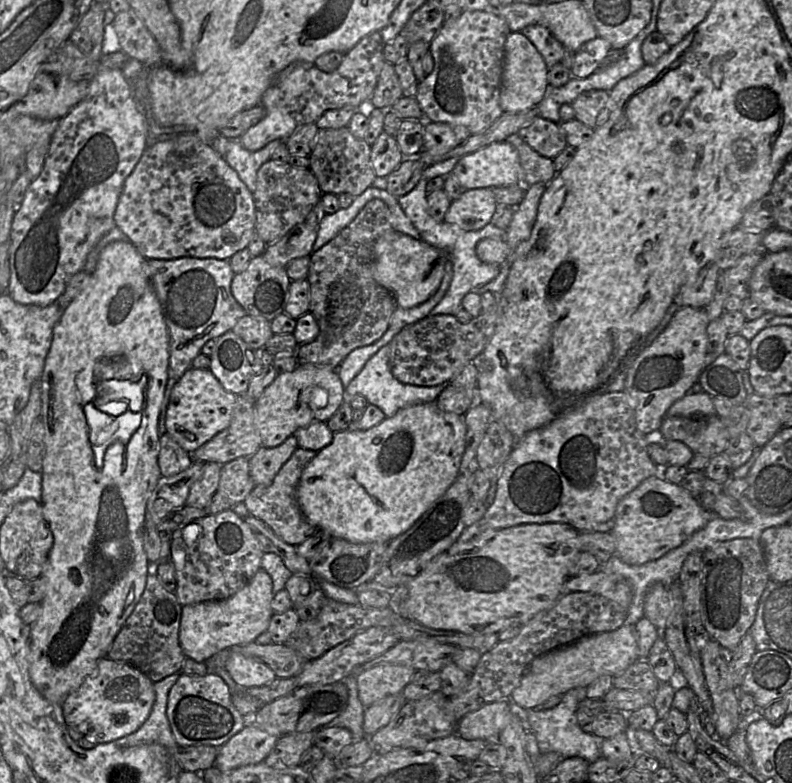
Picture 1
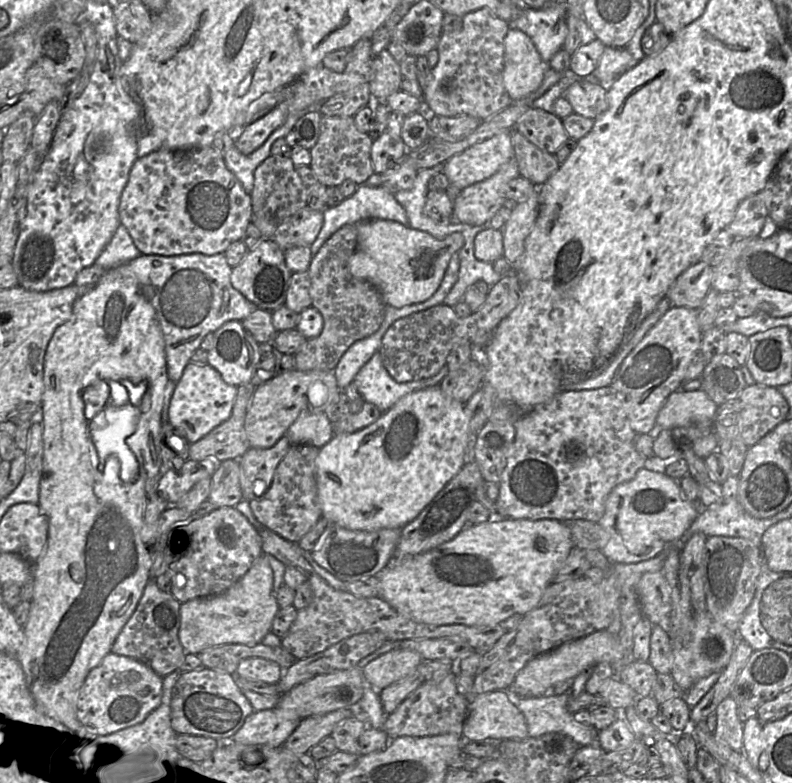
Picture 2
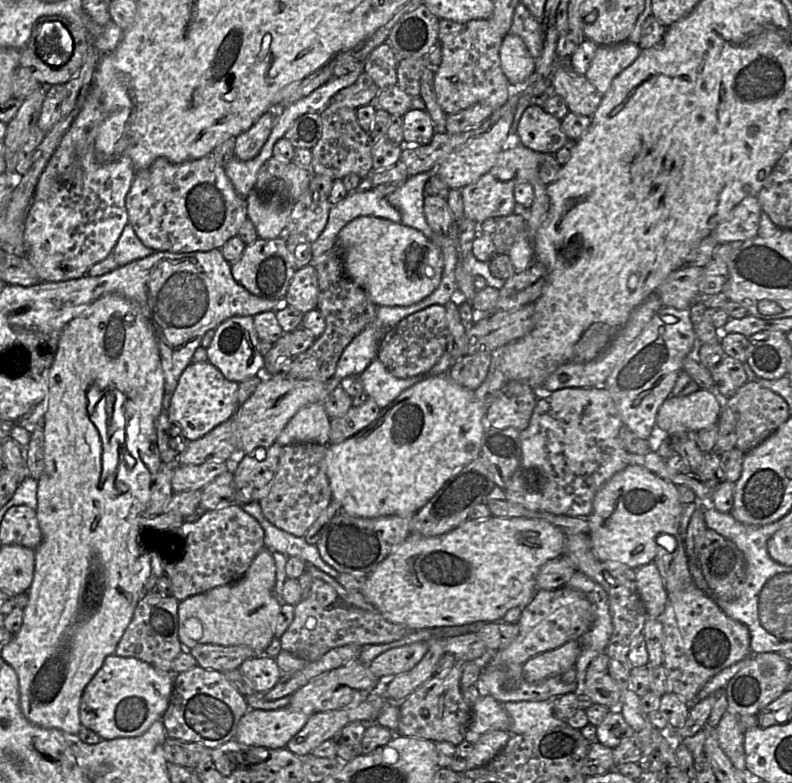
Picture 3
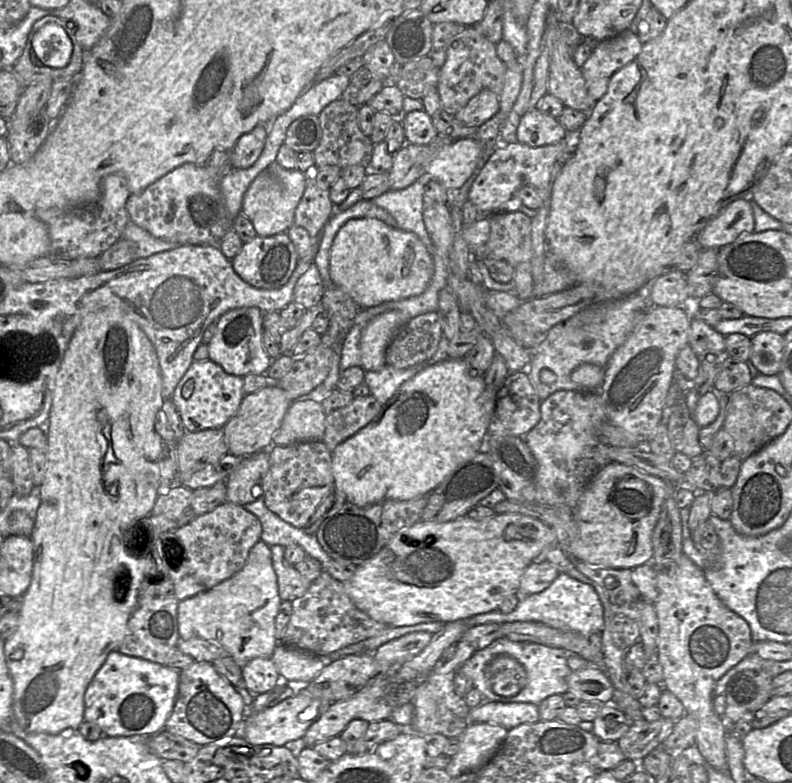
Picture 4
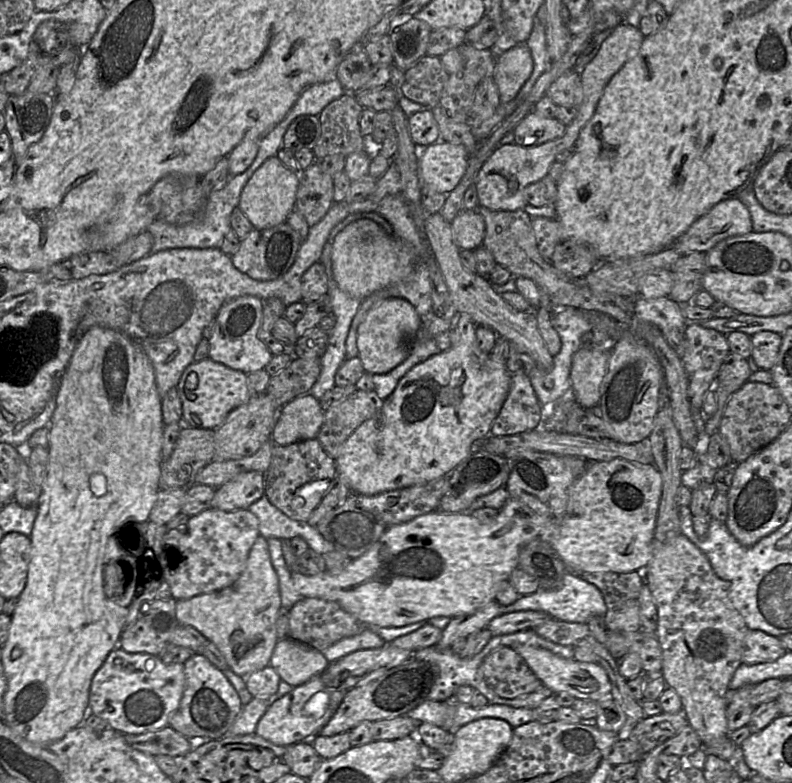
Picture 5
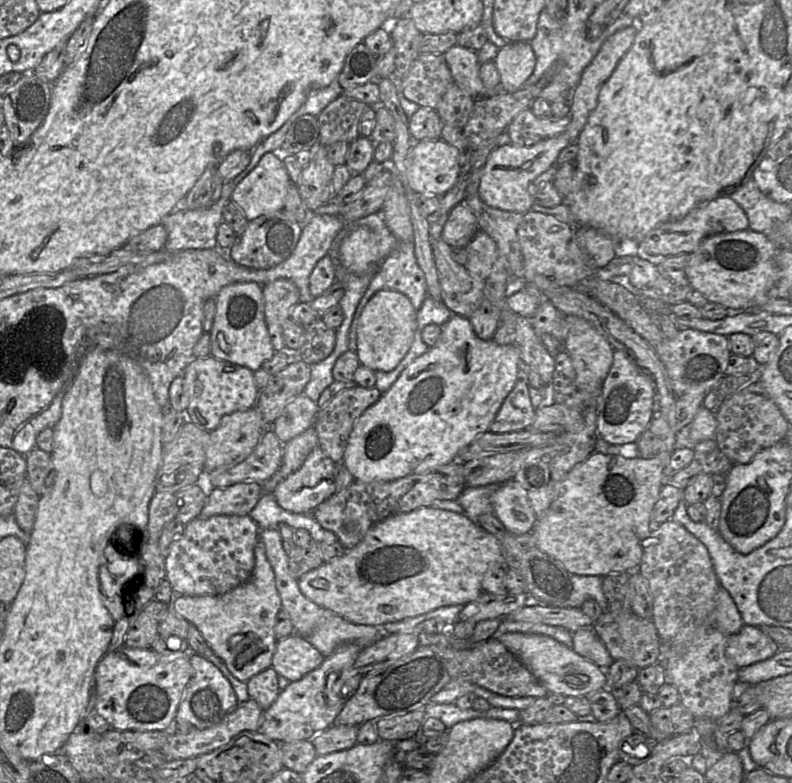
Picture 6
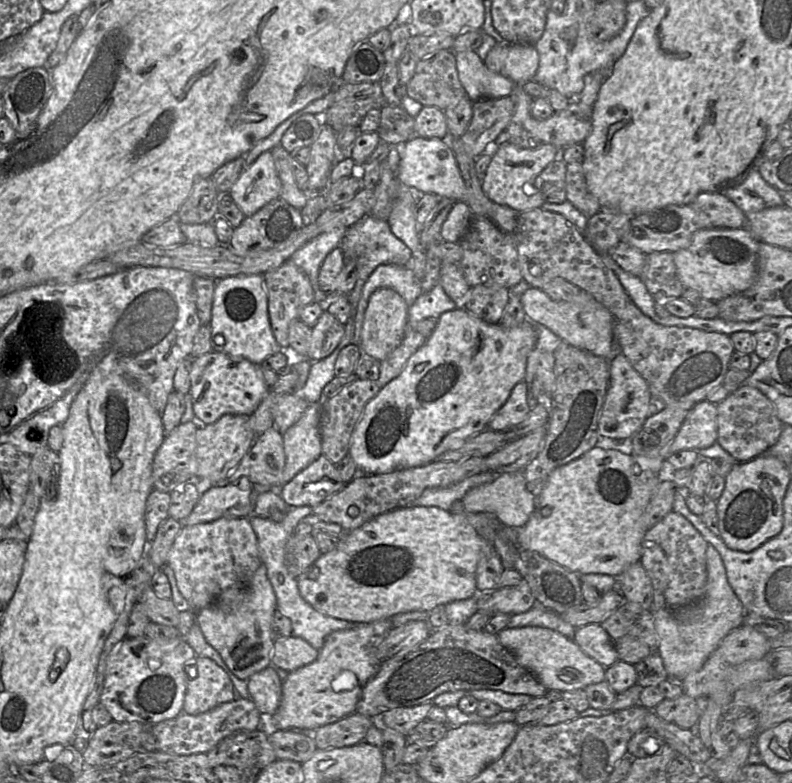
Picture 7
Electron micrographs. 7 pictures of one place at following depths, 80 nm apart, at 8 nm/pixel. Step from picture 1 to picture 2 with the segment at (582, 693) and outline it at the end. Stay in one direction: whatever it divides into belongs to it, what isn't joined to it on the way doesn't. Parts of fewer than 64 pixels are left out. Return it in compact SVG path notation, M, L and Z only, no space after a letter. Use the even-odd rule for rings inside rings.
M570 688L569 690L567 690L562 695L559 696L543 696L529 699L523 699L518 697L511 691L511 689L507 690L506 692L509 701L523 714L527 724L529 737L536 738L544 734L556 733L571 737L580 747L591 745L591 743L599 745L596 739L594 740L591 739L591 727L584 727L575 722L573 719L573 714L569 713L569 711L567 710L567 702L571 696L570 690L572 689Z

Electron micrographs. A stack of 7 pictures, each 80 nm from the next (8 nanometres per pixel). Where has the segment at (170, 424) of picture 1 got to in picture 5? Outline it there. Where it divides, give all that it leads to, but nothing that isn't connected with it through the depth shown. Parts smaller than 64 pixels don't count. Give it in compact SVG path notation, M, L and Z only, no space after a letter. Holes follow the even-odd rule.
M209 357L202 361L191 363L184 370L176 386L182 403L183 424L197 429L218 428L231 411L247 403L253 395L247 379L247 374L244 372L228 368L221 363L211 360ZM191 373L196 373L198 378L197 388L192 392L186 388L186 381ZM189 393L196 395L196 399L190 400L187 397Z

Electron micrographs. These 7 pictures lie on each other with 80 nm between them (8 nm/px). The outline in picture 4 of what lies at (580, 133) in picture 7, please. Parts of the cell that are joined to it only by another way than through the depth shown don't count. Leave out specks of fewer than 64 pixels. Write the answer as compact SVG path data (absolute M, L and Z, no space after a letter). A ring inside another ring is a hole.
M533 107L521 117L516 137L519 143L540 147L564 140L568 132L557 118Z

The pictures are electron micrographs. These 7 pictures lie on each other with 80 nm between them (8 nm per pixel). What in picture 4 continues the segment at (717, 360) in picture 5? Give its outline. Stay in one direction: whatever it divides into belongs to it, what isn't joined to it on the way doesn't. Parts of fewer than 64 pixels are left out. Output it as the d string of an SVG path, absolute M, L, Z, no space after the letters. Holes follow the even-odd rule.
M696 318L690 320L689 345L698 358L711 353L726 353L725 336Z

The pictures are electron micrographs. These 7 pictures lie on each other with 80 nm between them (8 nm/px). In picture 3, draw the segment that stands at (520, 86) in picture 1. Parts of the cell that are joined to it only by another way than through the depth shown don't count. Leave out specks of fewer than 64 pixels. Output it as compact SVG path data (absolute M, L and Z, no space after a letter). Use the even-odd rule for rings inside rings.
M507 33L500 46L501 68L511 86L526 85L535 71L535 59L524 41Z

